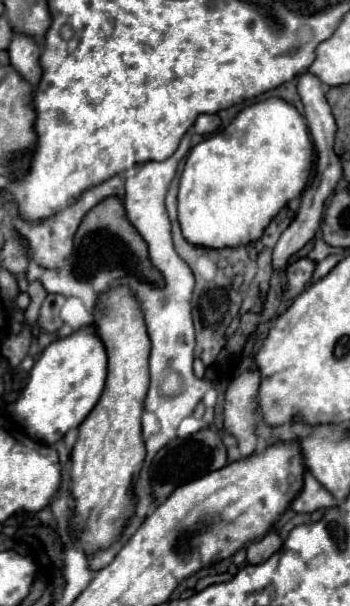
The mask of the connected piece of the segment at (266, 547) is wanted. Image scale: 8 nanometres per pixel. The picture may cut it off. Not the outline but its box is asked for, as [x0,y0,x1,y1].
[247,532,283,564]

